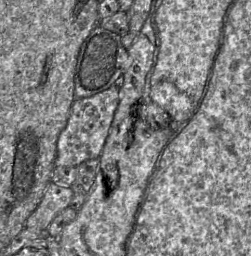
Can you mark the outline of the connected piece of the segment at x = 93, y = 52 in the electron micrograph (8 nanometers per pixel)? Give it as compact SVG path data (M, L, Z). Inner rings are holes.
M96 26L83 42L75 70L75 98L87 98L100 93L113 85L120 86L120 80L126 70L128 62L128 49L121 42L121 36Z

